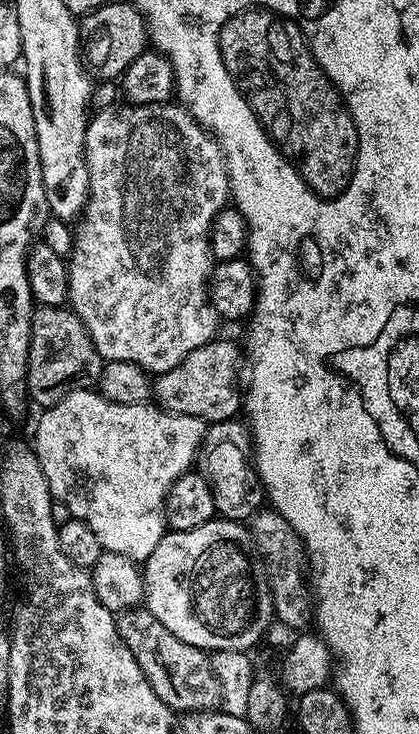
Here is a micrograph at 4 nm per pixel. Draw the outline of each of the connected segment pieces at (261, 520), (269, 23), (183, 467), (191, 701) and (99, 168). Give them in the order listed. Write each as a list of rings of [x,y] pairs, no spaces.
[[[273,508],[256,512],[248,522],[248,529],[257,543],[269,550],[265,578],[271,590],[272,608],[277,621],[287,625],[290,630],[305,629],[312,618],[312,594],[306,579],[306,553],[300,536]]]
[[[251,7],[236,16],[231,16],[220,31],[220,53],[226,70],[232,75],[240,88],[240,93],[248,99],[252,113],[264,125],[264,131],[272,137],[273,144],[292,161],[304,183],[317,196],[335,198],[341,196],[352,181],[352,172],[356,169],[356,151],[360,149],[356,123],[348,112],[344,97],[336,89],[334,81],[320,69],[314,58],[304,31],[295,20]]]
[[[75,388],[70,394],[66,394],[59,400],[58,403],[43,409],[39,414],[41,416],[40,421],[36,424],[34,447],[38,462],[42,462],[42,474],[46,474],[46,482],[52,491],[53,501],[57,505],[65,504],[68,507],[67,515],[71,519],[86,522],[86,526],[90,526],[90,530],[94,530],[94,534],[98,534],[98,542],[104,547],[104,551],[122,554],[126,558],[137,562],[148,560],[150,554],[154,554],[154,546],[158,546],[158,542],[164,537],[166,531],[164,522],[164,499],[166,494],[174,481],[182,473],[189,471],[193,467],[200,450],[200,444],[204,441],[205,421],[199,420],[197,416],[166,412],[163,408],[152,402],[147,404],[119,404],[118,402],[110,402],[105,396],[100,395],[99,391],[92,388]]]
[[[137,606],[119,613],[116,616],[116,629],[130,654],[134,654],[142,674],[146,674],[154,694],[158,694],[158,698],[162,698],[169,708],[177,713],[195,714],[215,709],[221,703],[219,682],[211,669],[209,653],[182,642],[182,638],[174,638],[174,634],[170,634],[170,630],[166,630],[166,626],[162,626],[162,622],[158,622],[147,607]]]
[[[127,102],[121,103],[119,106],[99,109],[89,119],[88,129],[85,134],[85,152],[84,160],[88,164],[89,170],[89,186],[87,203],[82,209],[82,219],[80,229],[76,232],[76,241],[72,244],[72,257],[67,257],[68,265],[68,298],[67,303],[70,305],[73,312],[79,320],[86,326],[86,330],[90,334],[90,338],[94,342],[94,346],[98,350],[98,354],[104,361],[117,360],[118,362],[134,362],[139,368],[144,369],[149,374],[159,374],[166,370],[174,370],[174,366],[178,366],[178,362],[182,362],[182,358],[186,358],[186,354],[190,354],[190,350],[198,350],[203,344],[208,344],[217,335],[216,324],[218,325],[218,317],[208,298],[208,281],[211,277],[214,267],[214,257],[210,247],[210,233],[212,231],[212,223],[217,214],[229,203],[230,200],[230,181],[228,179],[228,163],[224,160],[224,152],[220,149],[220,143],[216,141],[215,136],[211,132],[199,124],[192,117],[191,112],[187,108],[176,102],[167,104],[130,104]]]

